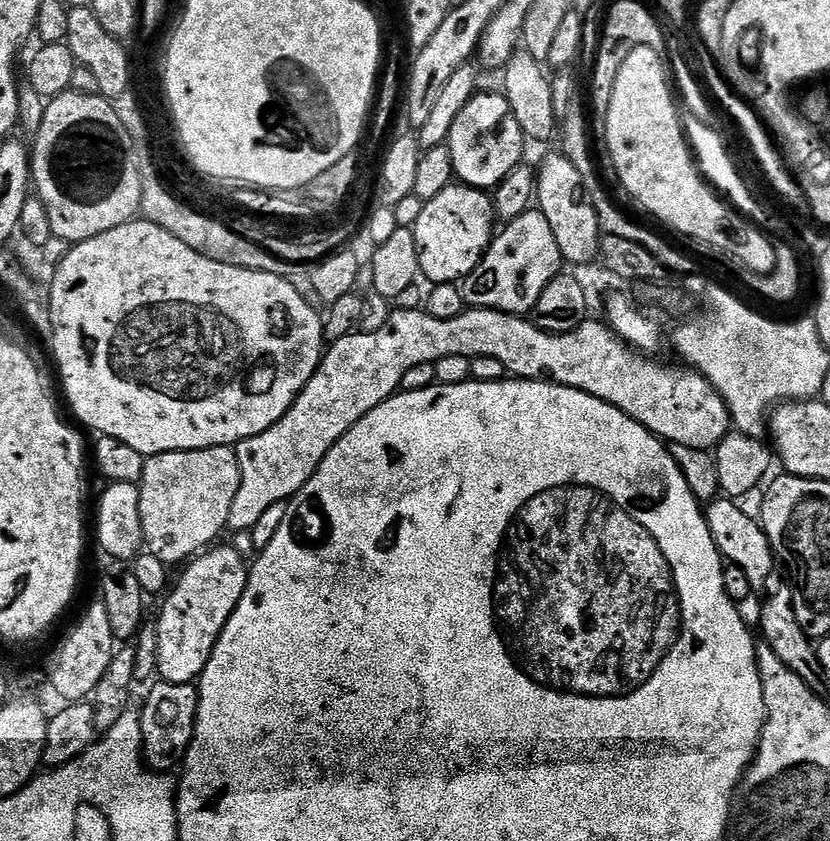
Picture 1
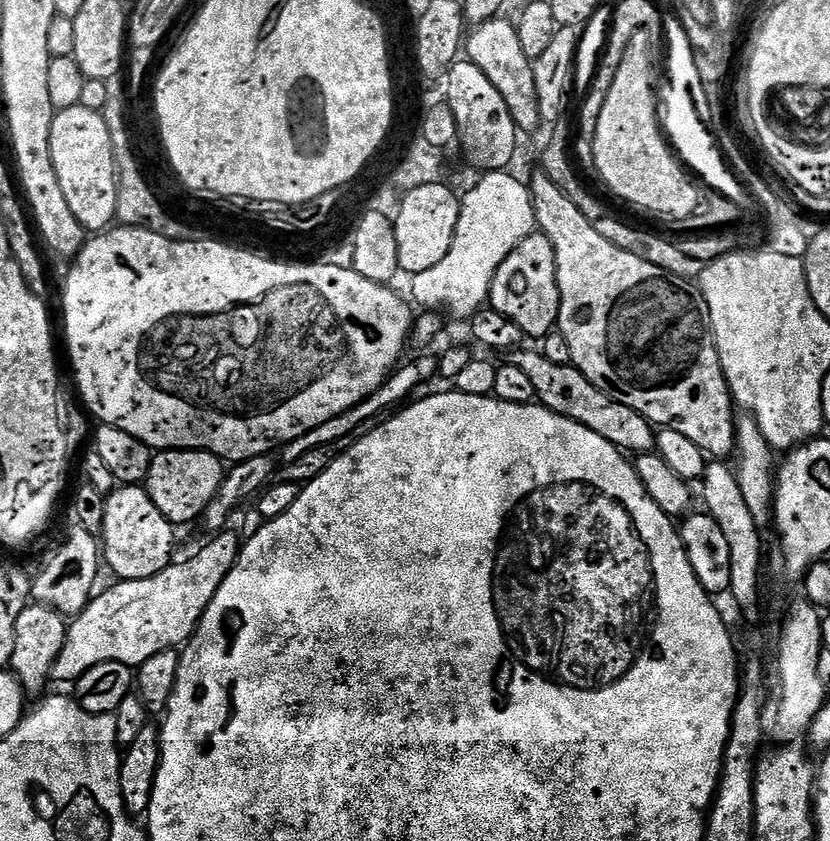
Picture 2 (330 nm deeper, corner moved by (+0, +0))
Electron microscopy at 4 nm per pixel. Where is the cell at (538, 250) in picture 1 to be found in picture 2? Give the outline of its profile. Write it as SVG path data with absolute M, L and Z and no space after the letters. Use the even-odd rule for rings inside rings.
M537 230L528 236L504 261L494 276L494 282L490 286L488 304L498 314L510 318L518 330L524 332L525 337L536 339L536 342L543 341L557 327L560 318L560 291L558 290L558 278L556 277L556 259L554 258L554 246L550 246L550 238L546 238L543 232Z

